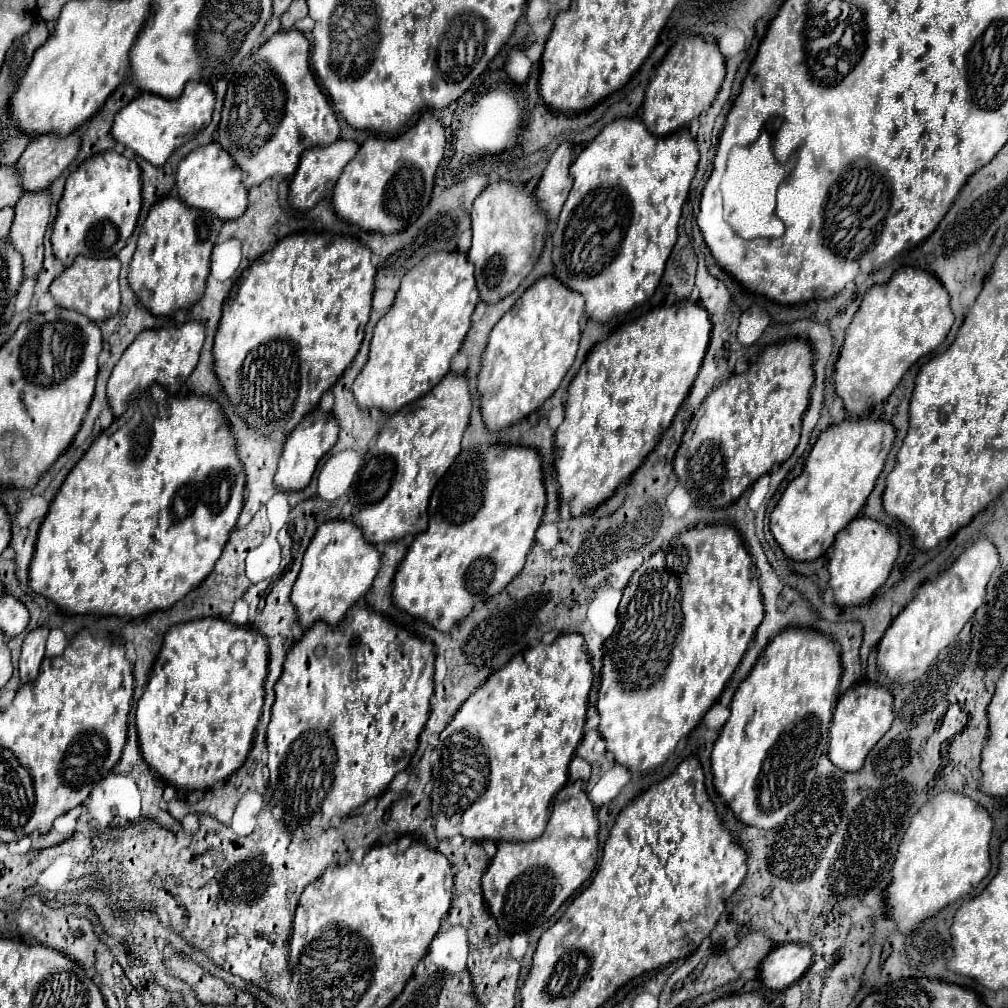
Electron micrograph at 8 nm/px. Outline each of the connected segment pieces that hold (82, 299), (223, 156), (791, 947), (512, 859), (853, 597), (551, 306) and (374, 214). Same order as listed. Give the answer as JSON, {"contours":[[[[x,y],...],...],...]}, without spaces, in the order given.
{"contours":[[[[79,255],[71,267],[67,267],[57,279],[53,279],[49,293],[53,295],[55,303],[63,309],[73,309],[87,319],[99,323],[113,317],[121,305],[121,291],[119,291],[119,271],[121,263],[117,257],[109,259],[89,259]]],[[[207,143],[191,151],[177,169],[177,191],[179,197],[197,209],[211,211],[219,219],[237,219],[247,209],[247,187],[243,185],[243,171],[239,171],[237,163],[231,159],[231,155],[219,147],[219,143]]],[[[801,943],[777,945],[761,961],[761,981],[769,989],[783,991],[809,969],[811,961],[813,961],[813,951],[809,945]]],[[[567,783],[555,797],[553,813],[547,823],[545,833],[535,841],[501,841],[497,845],[497,855],[491,859],[487,873],[483,875],[483,895],[491,909],[491,915],[505,933],[531,931],[543,925],[593,873],[597,863],[597,833],[599,821],[593,803],[585,793],[585,783]]],[[[865,515],[855,517],[847,527],[837,533],[831,557],[829,557],[829,587],[835,593],[835,601],[839,605],[851,607],[861,605],[863,601],[871,599],[887,581],[893,563],[899,553],[899,533],[893,531],[889,525],[869,519]]],[[[547,275],[535,281],[513,309],[499,319],[489,335],[477,381],[481,413],[489,429],[495,431],[517,423],[555,393],[575,361],[583,307],[585,299],[581,293],[569,291],[555,275]]],[[[427,111],[419,121],[399,137],[369,137],[357,155],[343,169],[335,191],[333,207],[339,217],[359,225],[365,231],[403,231],[427,207],[433,191],[433,179],[445,149],[445,129],[435,113]]]]}

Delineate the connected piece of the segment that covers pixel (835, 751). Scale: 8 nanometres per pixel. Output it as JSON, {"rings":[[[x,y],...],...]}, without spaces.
{"rings":[[[857,683],[855,687],[847,689],[835,707],[831,729],[829,729],[829,759],[835,767],[845,771],[859,771],[863,767],[863,761],[867,753],[873,749],[873,745],[887,733],[887,729],[893,723],[893,695],[877,683]]]}

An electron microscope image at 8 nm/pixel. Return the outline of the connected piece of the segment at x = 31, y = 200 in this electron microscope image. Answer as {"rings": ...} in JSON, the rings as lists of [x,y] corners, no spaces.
{"rings":[[[25,191],[15,205],[9,241],[23,255],[25,277],[37,277],[43,263],[43,235],[49,223],[51,191]]]}

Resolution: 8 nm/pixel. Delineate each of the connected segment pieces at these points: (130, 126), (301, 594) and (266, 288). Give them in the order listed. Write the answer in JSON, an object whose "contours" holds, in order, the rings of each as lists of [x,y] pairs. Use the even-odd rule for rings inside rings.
{"contours":[[[[189,81],[179,99],[163,99],[159,95],[139,93],[115,115],[111,133],[121,145],[133,149],[153,167],[163,167],[177,147],[187,143],[191,137],[197,137],[197,133],[201,133],[211,123],[213,105],[215,93],[201,81]]],[[[351,519],[325,521],[317,527],[305,557],[301,573],[291,591],[291,603],[299,611],[303,629],[315,623],[315,619],[327,619],[327,623],[339,623],[351,603],[359,601],[371,587],[381,565],[381,553],[377,545],[363,539],[361,527]]],[[[293,233],[265,253],[263,261],[259,257],[241,273],[233,293],[225,299],[213,355],[223,389],[251,427],[265,435],[271,431],[289,435],[351,365],[369,321],[375,271],[371,251],[353,237],[335,233]]]]}

